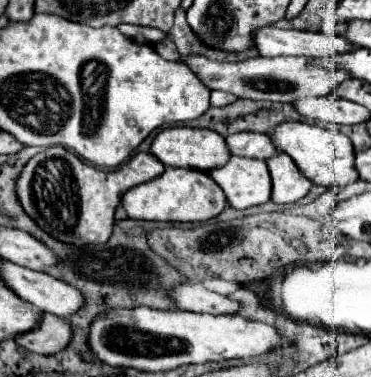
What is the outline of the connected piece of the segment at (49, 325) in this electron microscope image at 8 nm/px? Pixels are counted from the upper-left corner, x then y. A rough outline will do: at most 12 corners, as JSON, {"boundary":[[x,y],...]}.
{"boundary":[[46,313],[40,329],[16,337],[38,355],[68,347],[70,323]]}

